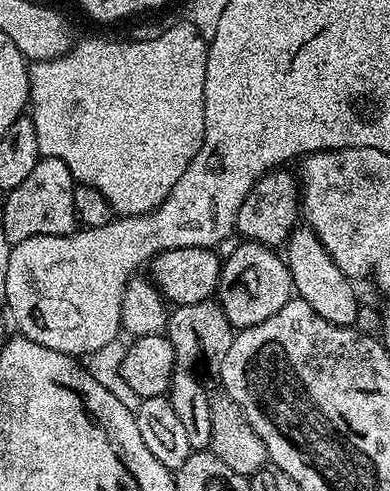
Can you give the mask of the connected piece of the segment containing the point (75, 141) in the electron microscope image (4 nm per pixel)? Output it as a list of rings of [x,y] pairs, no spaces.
[[[190,23],[184,25],[168,24],[163,35],[149,42],[121,41],[79,41],[72,44],[68,53],[54,57],[48,61],[36,61],[29,69],[29,87],[31,99],[29,102],[29,116],[33,127],[37,131],[37,147],[44,157],[61,159],[65,167],[73,175],[76,183],[97,187],[101,195],[111,204],[112,214],[119,217],[136,217],[142,213],[151,213],[173,191],[177,179],[189,167],[191,160],[197,155],[201,143],[205,139],[205,67],[207,66],[208,42],[203,41],[201,35]]]

